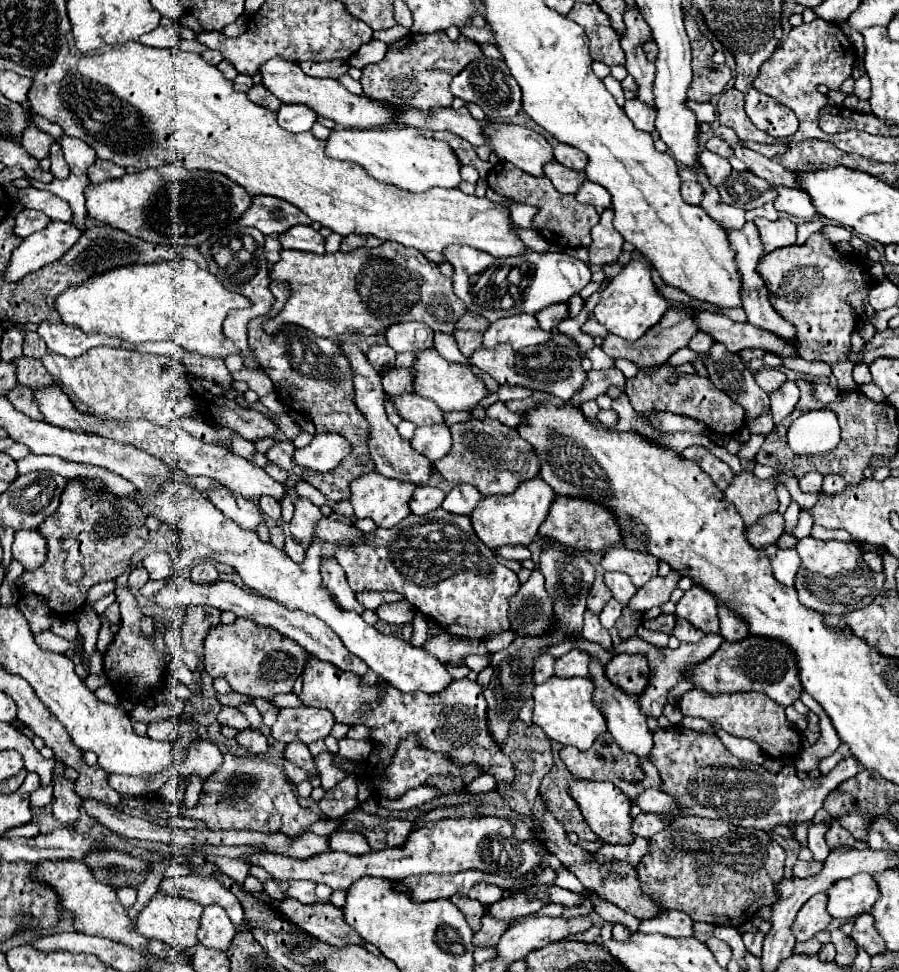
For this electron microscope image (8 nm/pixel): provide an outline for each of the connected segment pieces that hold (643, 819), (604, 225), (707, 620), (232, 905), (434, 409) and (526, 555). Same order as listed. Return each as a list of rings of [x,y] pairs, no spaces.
[[[639,814],[633,820],[633,832],[635,836],[643,836],[643,838],[651,838],[657,832],[663,832],[665,828],[671,826],[671,818],[661,818],[659,814]]]
[[[611,208],[603,210],[599,224],[595,224],[591,230],[591,238],[593,238],[593,242],[589,246],[589,262],[591,264],[601,266],[601,264],[609,264],[609,262],[617,260],[625,240],[613,226],[613,210]]]
[[[695,586],[689,588],[683,594],[683,598],[677,602],[675,616],[689,620],[705,634],[719,634],[719,616],[717,616],[715,598],[707,596],[707,592]]]
[[[181,876],[181,878],[165,878],[159,886],[159,890],[171,894],[171,896],[183,896],[189,900],[199,902],[201,906],[207,904],[219,904],[227,910],[227,916],[231,918],[233,924],[241,926],[245,922],[241,902],[237,896],[223,888],[217,880],[213,878],[199,878],[199,876]]]
[[[407,394],[407,396],[399,396],[399,400],[393,400],[393,402],[399,414],[403,416],[403,420],[413,422],[415,426],[431,426],[431,424],[445,426],[445,412],[427,398]]]
[[[511,545],[502,546],[498,548],[495,553],[509,560],[517,560],[520,562],[531,558],[529,549],[521,545],[517,545],[516,547]]]

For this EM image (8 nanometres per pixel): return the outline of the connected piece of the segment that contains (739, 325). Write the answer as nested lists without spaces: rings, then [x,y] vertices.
[[[707,310],[697,312],[695,320],[699,330],[715,336],[715,340],[725,344],[729,352],[737,354],[743,348],[761,348],[781,358],[797,358],[797,350],[791,340],[785,340],[783,336],[777,336],[773,332],[763,332],[749,322],[733,322],[723,314]]]

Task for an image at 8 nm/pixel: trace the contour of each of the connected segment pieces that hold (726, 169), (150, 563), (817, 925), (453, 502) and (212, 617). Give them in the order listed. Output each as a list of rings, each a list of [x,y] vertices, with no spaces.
[[[703,150],[699,154],[699,162],[703,162],[703,168],[707,168],[707,176],[709,176],[711,184],[715,184],[715,186],[719,186],[733,170],[727,158],[723,158],[715,152],[709,152],[709,150]]]
[[[153,552],[149,556],[143,558],[143,568],[149,572],[151,580],[161,580],[161,578],[169,578],[173,574],[173,558],[169,556],[169,552]]]
[[[827,892],[815,894],[811,896],[811,900],[807,900],[803,904],[803,908],[799,910],[791,932],[799,942],[805,942],[807,938],[815,936],[821,930],[827,930],[827,926],[831,924],[831,914],[827,912]]]
[[[457,484],[445,496],[441,508],[445,508],[447,512],[453,512],[453,514],[471,516],[471,512],[477,508],[481,498],[483,498],[483,494],[475,486],[471,486],[471,484]]]
[[[189,606],[185,610],[183,622],[183,648],[185,650],[201,650],[205,646],[205,638],[211,628],[221,624],[221,610],[211,606]]]

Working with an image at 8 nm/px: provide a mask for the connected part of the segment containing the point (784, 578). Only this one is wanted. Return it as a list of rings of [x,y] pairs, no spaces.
[[[787,548],[787,550],[779,550],[777,556],[771,560],[773,566],[773,576],[785,584],[785,586],[793,586],[795,584],[795,576],[801,568],[801,558],[797,554],[795,548]]]

